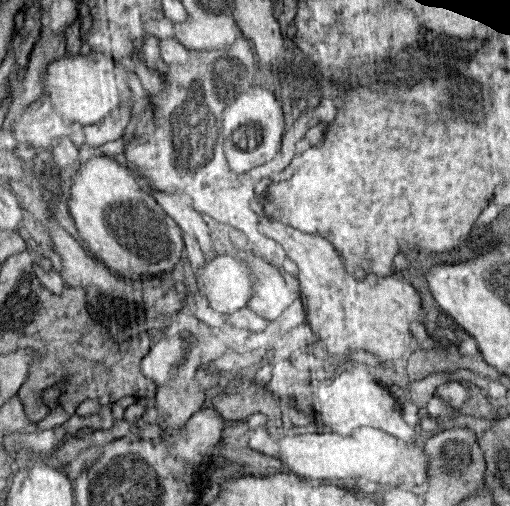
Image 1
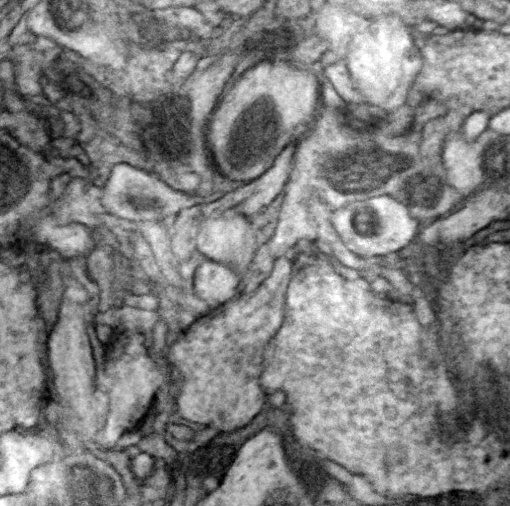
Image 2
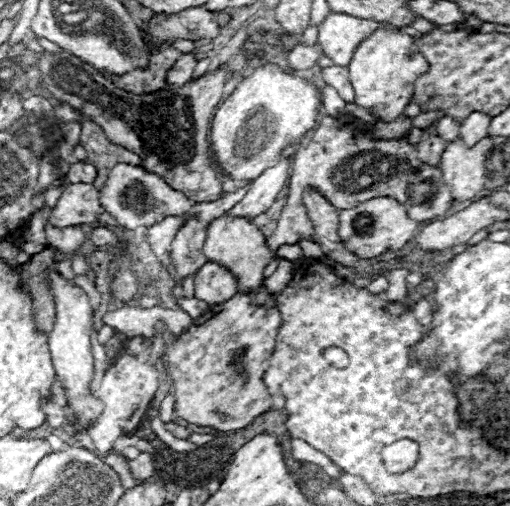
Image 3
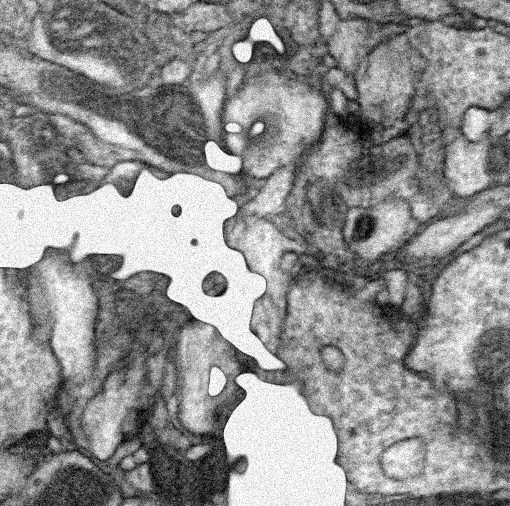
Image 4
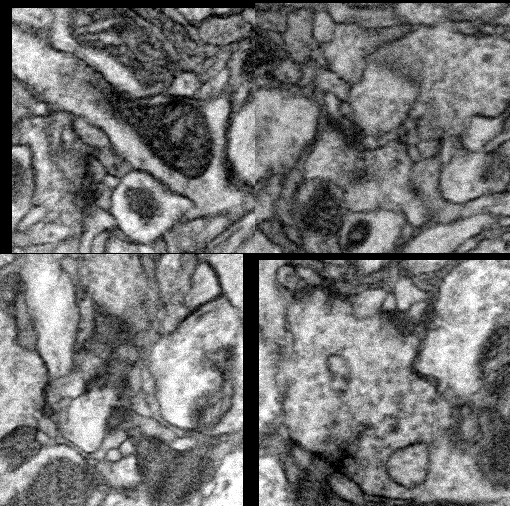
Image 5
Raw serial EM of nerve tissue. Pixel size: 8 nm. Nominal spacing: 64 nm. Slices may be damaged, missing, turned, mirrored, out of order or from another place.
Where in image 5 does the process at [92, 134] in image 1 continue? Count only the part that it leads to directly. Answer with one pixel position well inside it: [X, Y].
[325, 80]

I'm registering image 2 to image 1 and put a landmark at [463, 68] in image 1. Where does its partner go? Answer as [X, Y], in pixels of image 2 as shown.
[479, 418]

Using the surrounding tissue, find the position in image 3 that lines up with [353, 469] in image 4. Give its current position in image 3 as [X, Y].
[356, 464]

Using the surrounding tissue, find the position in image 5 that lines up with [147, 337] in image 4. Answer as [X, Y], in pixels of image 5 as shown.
[123, 350]

